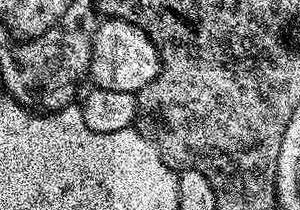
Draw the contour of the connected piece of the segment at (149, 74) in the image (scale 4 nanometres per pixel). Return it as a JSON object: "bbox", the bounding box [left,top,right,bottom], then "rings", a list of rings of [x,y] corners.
{"bbox":[88,18,160,93],"rings":[[[121,18],[103,19],[97,23],[93,35],[92,60],[88,78],[91,85],[104,90],[136,93],[154,80],[160,71],[160,57],[152,39],[137,25]]]}

